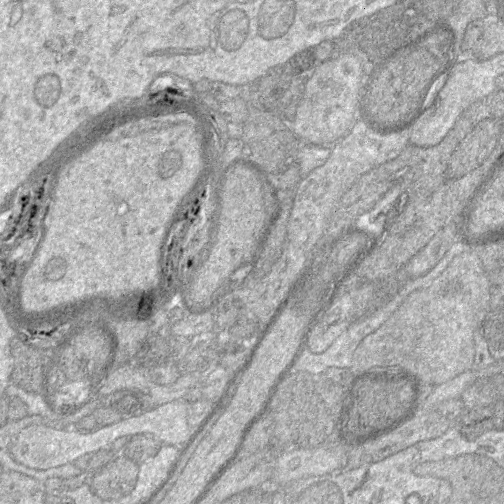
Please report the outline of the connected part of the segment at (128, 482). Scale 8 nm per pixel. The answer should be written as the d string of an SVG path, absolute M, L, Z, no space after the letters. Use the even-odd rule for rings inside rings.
M124 454L116 455L108 464L90 476L90 487L103 500L120 499L135 487L139 464Z

